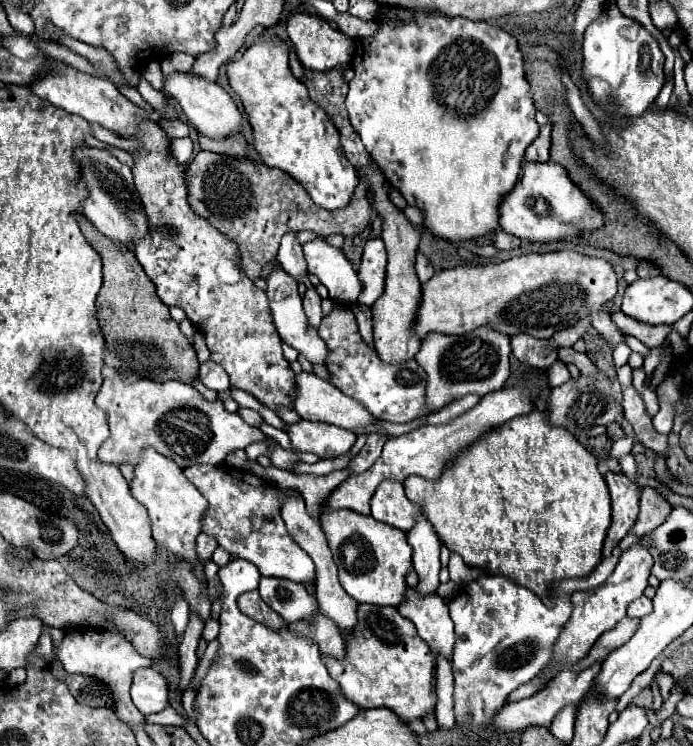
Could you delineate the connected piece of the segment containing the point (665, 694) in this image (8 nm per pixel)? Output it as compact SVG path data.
M662 673L655 676L663 701L669 698L670 691L675 684L675 680L670 674Z

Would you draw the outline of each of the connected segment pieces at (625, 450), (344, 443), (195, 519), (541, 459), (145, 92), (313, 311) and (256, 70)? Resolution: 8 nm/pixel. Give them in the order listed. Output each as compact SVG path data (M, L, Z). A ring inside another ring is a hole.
M625 434L623 438L619 438L619 440L615 440L613 442L613 446L611 446L611 456L613 458L621 458L623 454L629 454L631 452L631 448L633 448L633 444L635 444L635 438L633 436L629 436L629 434Z
M301 420L287 426L291 446L299 452L313 452L319 458L335 458L349 454L357 436L331 424Z
M147 448L143 452L143 458L139 466L135 468L135 478L131 482L131 494L135 500L139 500L153 522L153 538L159 546L165 546L171 554L187 560L193 566L195 576L201 582L205 580L203 562L199 562L195 552L195 540L201 534L201 518L207 510L207 500L203 494L185 478L183 470L171 462L171 458L161 456L157 450Z
M533 408L527 416L511 418L501 428L491 430L481 440L477 440L475 444L471 444L471 448L467 448L465 452L461 452L457 456L457 460L451 462L445 468L445 472L441 474L441 478L437 478L437 480L425 480L421 476L409 476L403 486L405 486L407 498L423 508L423 514L425 514L427 522L433 526L435 534L439 536L441 544L445 544L451 552L459 554L467 566L481 568L481 570L485 570L485 572L489 572L493 576L507 576L509 580L519 582L519 586L525 586L529 590L533 590L539 598L543 596L543 602L547 606L551 606L549 592L551 592L551 588L553 588L555 582L567 580L567 578L587 578L595 570L595 566L601 562L603 540L605 540L607 528L611 524L611 500L609 500L609 492L607 492L605 480L603 480L601 472L597 470L597 458L593 456L593 452L589 452L579 442L575 442L575 438L565 428L549 426L547 418L545 418L545 412L541 412L537 408Z
M140 74L140 82L137 86L138 92L148 102L154 110L159 113L163 112L165 107L164 96L162 91L155 90Z
M309 286L307 292L303 294L303 308L305 308L309 324L319 326L321 324L321 296L317 294L315 286Z
M261 36L261 42L253 44L241 60L229 62L227 66L227 76L229 76L229 86L239 94L243 108L249 116L249 122L253 126L253 136L255 136L255 150L259 152L263 164L271 168L285 170L287 174L293 174L297 182L301 182L313 202L325 210L339 210L345 208L353 196L355 186L359 184L357 172L353 164L343 156L341 144L339 144L339 132L335 124L329 120L325 110L315 106L309 100L307 88L301 80L297 80L291 74L291 68L287 64L287 44L281 40L265 40Z

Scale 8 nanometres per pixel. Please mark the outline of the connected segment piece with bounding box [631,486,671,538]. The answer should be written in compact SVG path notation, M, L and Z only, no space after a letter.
M651 486L643 488L639 516L637 516L637 522L633 524L631 532L639 538L647 536L649 532L653 532L657 526L661 526L665 522L669 512L671 512L671 504L665 502L665 498L661 494L657 494L655 488L651 488Z

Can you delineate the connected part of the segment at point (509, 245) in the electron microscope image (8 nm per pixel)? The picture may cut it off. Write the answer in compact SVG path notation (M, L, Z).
M497 228L493 244L495 244L497 250L513 250L513 248L521 246L521 240L515 238L515 236L511 236L511 234L507 234L507 232L503 232L501 228Z

